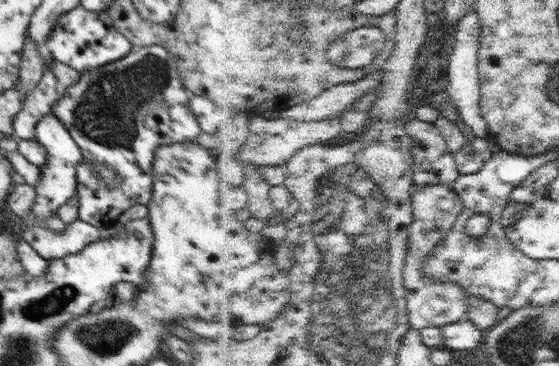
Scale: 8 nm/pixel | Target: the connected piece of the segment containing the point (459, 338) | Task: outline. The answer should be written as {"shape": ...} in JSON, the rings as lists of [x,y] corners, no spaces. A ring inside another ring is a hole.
{"shape":[[[464,319],[443,328],[447,349],[476,349],[484,342],[487,331],[478,327],[471,319]]]}

